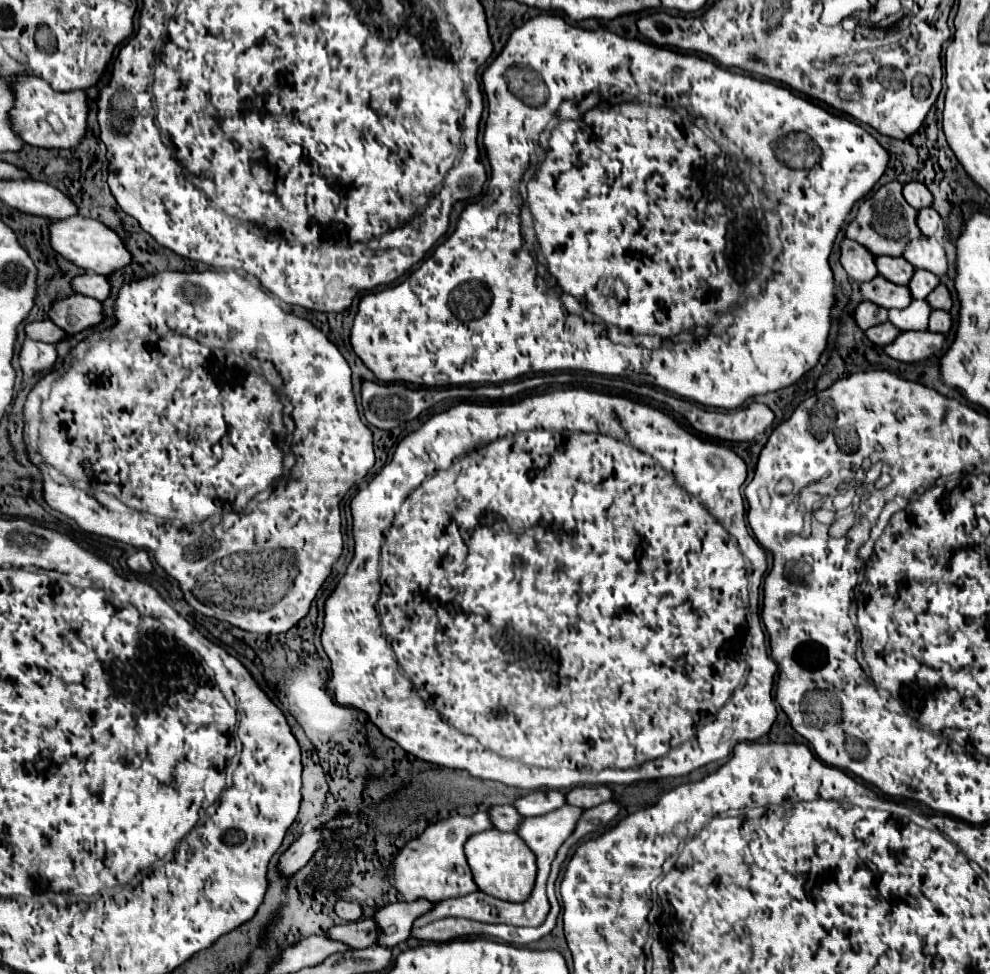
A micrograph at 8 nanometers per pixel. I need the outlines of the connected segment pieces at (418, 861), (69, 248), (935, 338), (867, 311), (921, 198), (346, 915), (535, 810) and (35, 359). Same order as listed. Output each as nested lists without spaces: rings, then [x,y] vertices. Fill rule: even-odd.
[[[476,812],[472,816],[452,816],[430,824],[420,836],[406,842],[406,846],[392,858],[392,870],[388,874],[390,884],[404,896],[406,902],[414,902],[418,898],[440,902],[478,890],[478,886],[474,886],[474,880],[470,880],[464,844],[466,838],[488,828],[492,826],[486,812]]]
[[[78,214],[62,218],[62,220],[50,220],[48,232],[50,232],[50,246],[60,256],[64,256],[66,260],[74,262],[76,266],[80,266],[84,270],[108,276],[110,272],[114,272],[114,270],[118,270],[118,268],[122,268],[130,262],[130,254],[124,248],[118,234],[98,220],[84,218],[84,216],[78,216]]]
[[[930,330],[900,332],[896,340],[884,346],[882,350],[898,362],[920,362],[924,358],[930,358],[934,352],[938,352],[942,344],[944,344],[944,336]]]
[[[862,300],[854,310],[854,320],[856,320],[858,328],[868,330],[872,326],[886,322],[886,310],[882,310],[882,306],[874,306],[872,302]]]
[[[908,182],[908,184],[904,184],[902,186],[902,196],[916,210],[932,206],[932,194],[928,192],[928,188],[922,182]]]
[[[338,900],[336,906],[334,906],[334,912],[346,920],[346,922],[354,922],[362,916],[362,908],[358,902],[346,902],[346,900]]]
[[[536,790],[530,792],[514,802],[514,808],[518,810],[520,816],[540,816],[550,810],[556,810],[558,806],[564,806],[564,792],[560,790]]]
[[[24,340],[18,354],[18,362],[24,376],[34,376],[40,374],[42,370],[48,372],[56,362],[56,348],[52,344]]]

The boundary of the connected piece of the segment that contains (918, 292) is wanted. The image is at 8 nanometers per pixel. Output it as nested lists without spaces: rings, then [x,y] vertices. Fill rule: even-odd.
[[[914,270],[910,282],[908,282],[908,290],[912,294],[912,298],[926,298],[926,294],[930,294],[930,290],[934,290],[934,286],[938,286],[938,276],[930,274],[928,270]]]

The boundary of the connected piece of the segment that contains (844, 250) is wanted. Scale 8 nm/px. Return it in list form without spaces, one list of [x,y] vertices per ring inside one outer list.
[[[844,238],[840,244],[840,264],[846,274],[856,282],[866,282],[878,276],[878,268],[874,266],[874,256],[860,244]]]

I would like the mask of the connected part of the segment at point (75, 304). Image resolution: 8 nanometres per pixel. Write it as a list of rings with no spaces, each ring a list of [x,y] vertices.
[[[72,294],[68,298],[52,302],[48,318],[64,332],[76,334],[80,330],[86,330],[102,322],[102,306],[94,298]]]

